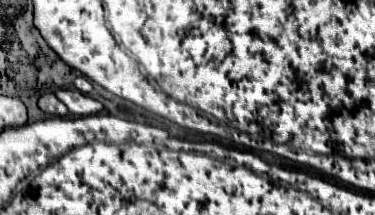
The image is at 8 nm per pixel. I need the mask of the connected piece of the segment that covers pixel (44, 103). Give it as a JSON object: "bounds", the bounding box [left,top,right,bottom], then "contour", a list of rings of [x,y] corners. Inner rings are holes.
{"bounds":[38,95,68,117],"contour":[[[42,95],[38,99],[38,107],[48,115],[58,115],[58,117],[66,117],[68,115],[66,105],[60,99],[56,99],[56,95]]]}

